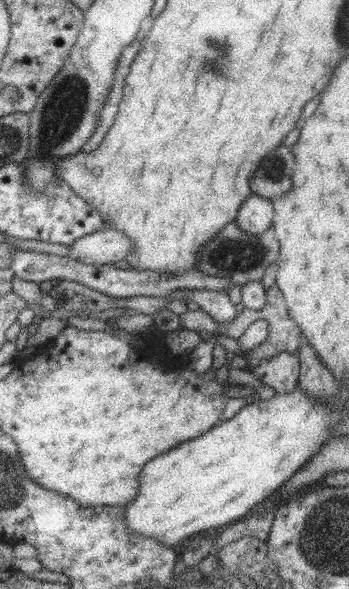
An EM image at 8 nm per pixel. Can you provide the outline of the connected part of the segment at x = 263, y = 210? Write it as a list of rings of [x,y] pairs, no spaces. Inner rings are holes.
[[[250,193],[238,210],[235,222],[238,228],[250,236],[258,236],[273,226],[274,210],[268,198]]]

